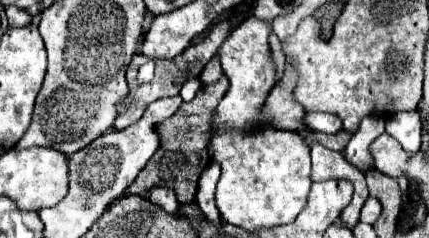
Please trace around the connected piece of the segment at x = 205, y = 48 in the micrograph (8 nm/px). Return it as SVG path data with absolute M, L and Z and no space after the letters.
M228 22L216 24L216 26L212 28L212 32L204 38L204 42L200 42L198 46L186 48L178 58L172 58L172 60L153 60L154 76L142 80L138 80L140 66L152 59L142 56L142 54L136 54L136 56L132 58L128 70L126 70L126 80L128 80L130 92L128 92L128 96L118 104L118 116L116 116L114 124L112 124L112 128L114 128L114 130L124 130L124 128L128 128L130 124L134 124L134 122L138 122L138 120L142 118L144 110L146 110L154 100L164 98L164 96L176 96L176 94L180 92L180 88L182 88L184 82L188 82L188 80L192 80L192 78L198 78L200 72L202 72L202 68L206 66L206 62L218 52L218 46L226 40L228 32L230 32L230 24L228 24Z

